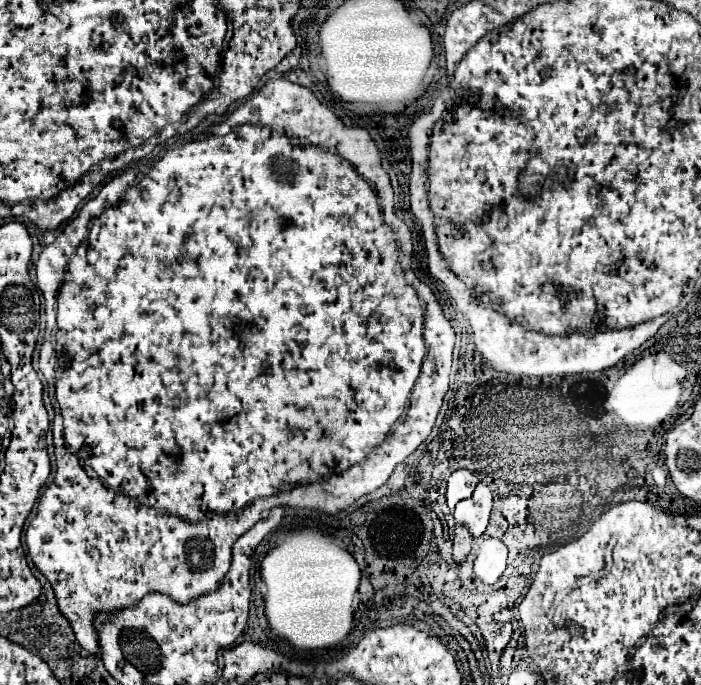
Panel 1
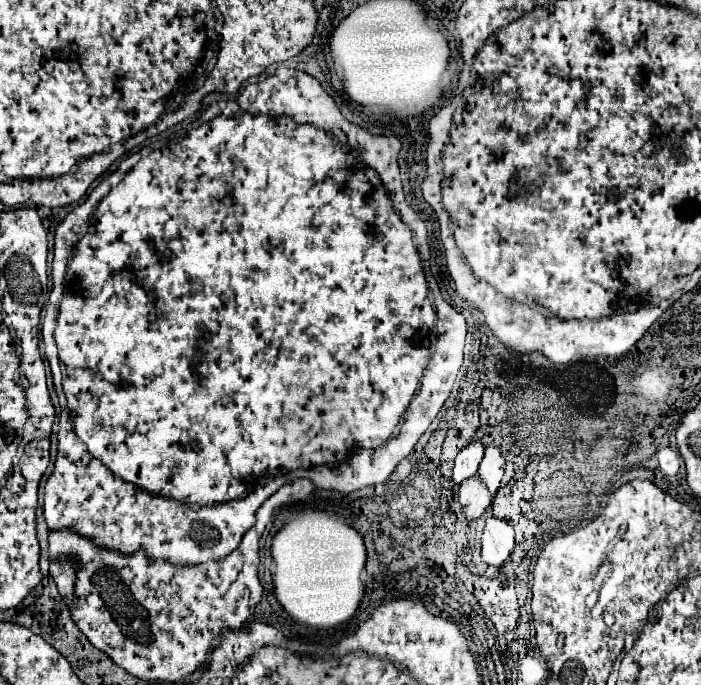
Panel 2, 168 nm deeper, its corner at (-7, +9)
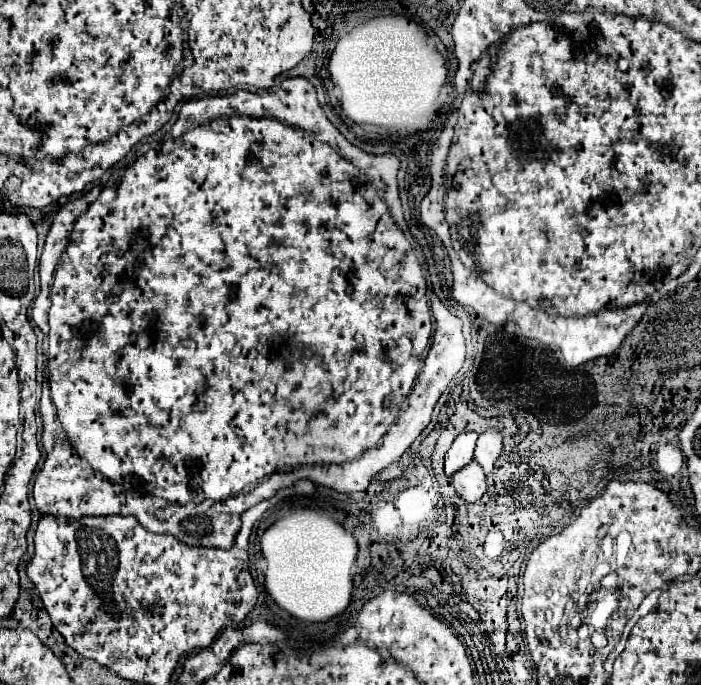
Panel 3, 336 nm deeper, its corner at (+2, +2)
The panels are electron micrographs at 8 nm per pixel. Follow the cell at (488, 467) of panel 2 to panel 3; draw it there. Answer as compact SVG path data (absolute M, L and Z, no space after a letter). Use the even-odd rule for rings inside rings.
M488 430L478 438L474 460L482 466L484 474L490 474L494 470L494 462L498 460L500 452L502 452L502 434L496 430Z

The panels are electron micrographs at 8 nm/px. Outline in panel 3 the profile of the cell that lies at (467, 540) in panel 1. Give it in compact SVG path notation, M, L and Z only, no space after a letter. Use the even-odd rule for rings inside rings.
M474 460L466 468L462 468L460 472L456 472L452 476L452 484L454 484L458 496L468 506L476 504L486 492L486 476L484 476L482 468Z

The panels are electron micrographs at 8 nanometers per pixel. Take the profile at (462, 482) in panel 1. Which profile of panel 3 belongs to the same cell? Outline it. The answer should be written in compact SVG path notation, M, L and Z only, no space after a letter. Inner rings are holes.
M464 432L454 440L452 448L446 452L444 472L448 478L452 478L458 470L462 470L462 466L466 466L466 462L472 462L476 440L478 440L476 432Z

